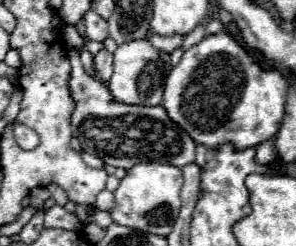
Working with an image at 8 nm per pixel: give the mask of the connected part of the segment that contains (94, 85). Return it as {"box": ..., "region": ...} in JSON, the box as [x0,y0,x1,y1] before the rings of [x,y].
{"box":[70,51,196,169],"region":[[[70,51],[70,95],[76,101],[76,109],[72,113],[72,133],[78,137],[80,145],[100,157],[106,165],[130,169],[134,163],[168,163],[176,167],[184,167],[194,163],[196,143],[178,127],[164,111],[162,105],[158,107],[142,107],[142,105],[124,105],[114,103],[110,99],[108,87],[88,75],[80,63],[78,51]]]}

